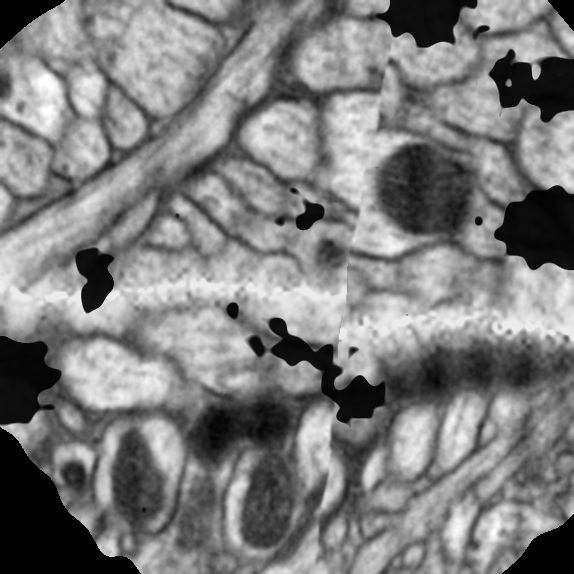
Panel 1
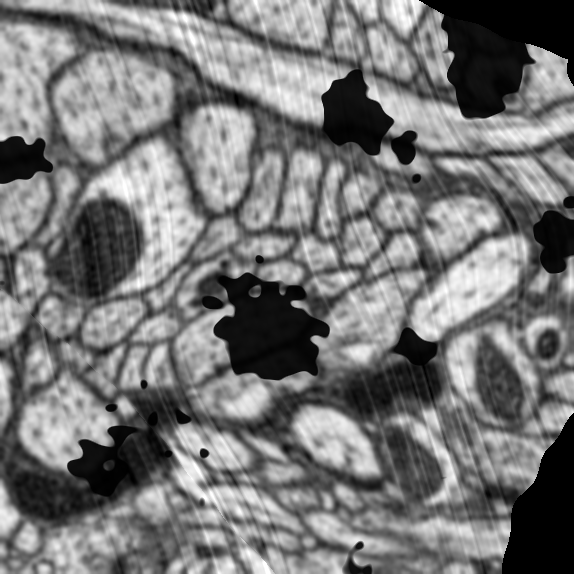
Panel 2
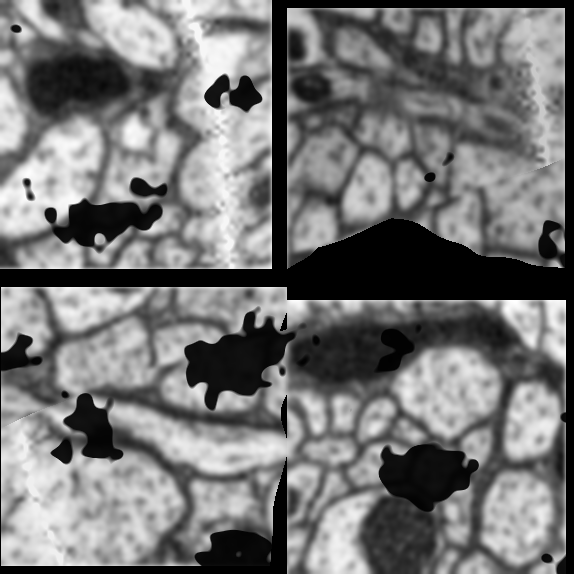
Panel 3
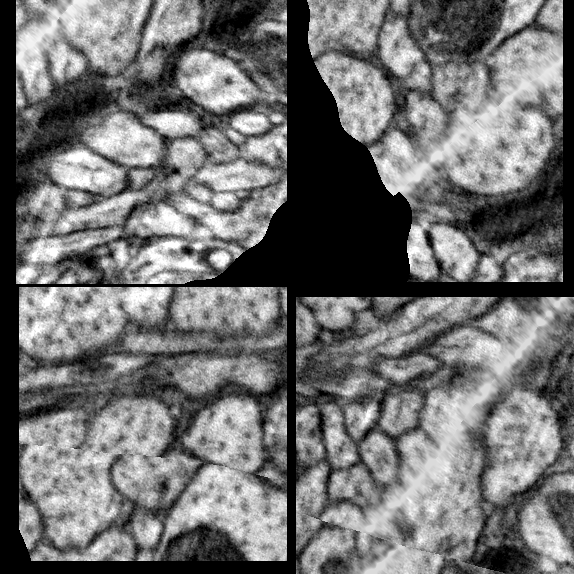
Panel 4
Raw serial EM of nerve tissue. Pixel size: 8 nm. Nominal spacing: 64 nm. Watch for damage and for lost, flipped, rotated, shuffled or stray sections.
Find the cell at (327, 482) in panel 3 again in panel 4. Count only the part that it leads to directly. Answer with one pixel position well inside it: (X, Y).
(557, 12)

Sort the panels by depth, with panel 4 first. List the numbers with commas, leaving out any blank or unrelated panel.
4, 1, 2, 3

